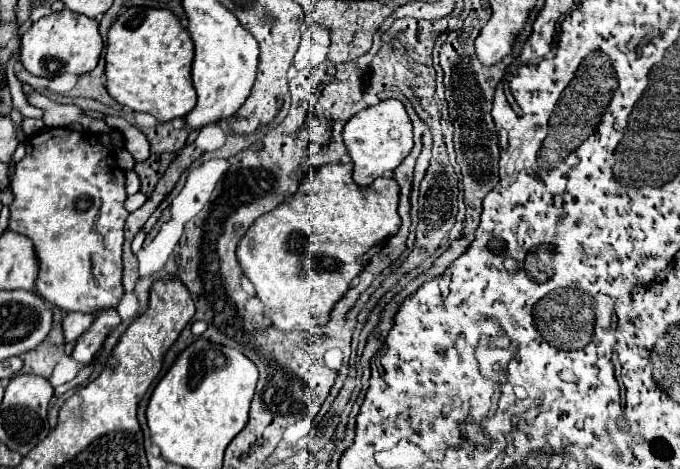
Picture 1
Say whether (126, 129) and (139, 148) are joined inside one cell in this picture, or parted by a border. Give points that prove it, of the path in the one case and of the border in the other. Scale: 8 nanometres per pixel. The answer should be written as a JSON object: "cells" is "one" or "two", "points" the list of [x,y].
{"cells":"one","points":[[136,139]]}

